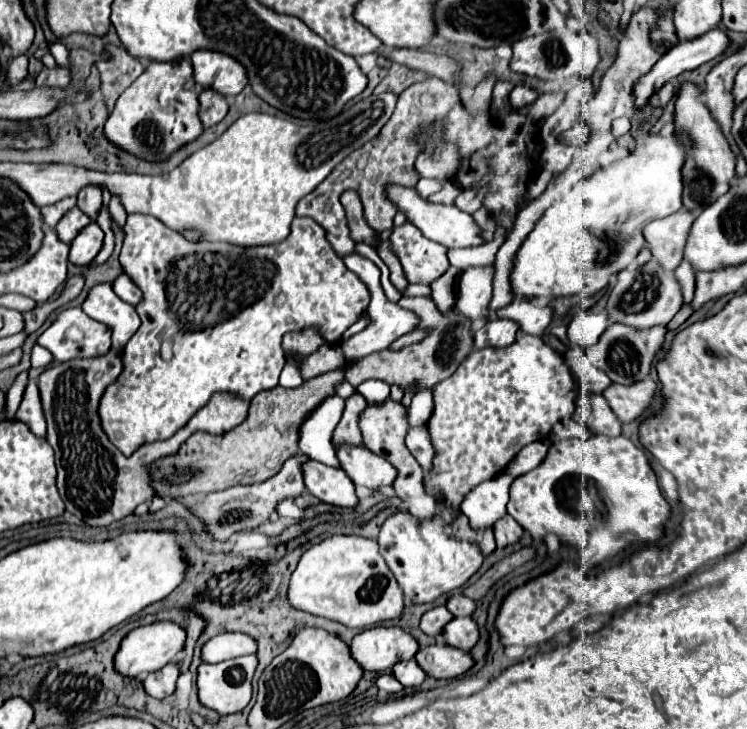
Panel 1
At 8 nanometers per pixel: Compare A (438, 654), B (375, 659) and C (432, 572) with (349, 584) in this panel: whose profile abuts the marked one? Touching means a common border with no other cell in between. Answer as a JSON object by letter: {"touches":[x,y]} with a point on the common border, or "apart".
{"A":"apart","B":{"touches":[370,627]},"C":{"touches":[388,568]}}

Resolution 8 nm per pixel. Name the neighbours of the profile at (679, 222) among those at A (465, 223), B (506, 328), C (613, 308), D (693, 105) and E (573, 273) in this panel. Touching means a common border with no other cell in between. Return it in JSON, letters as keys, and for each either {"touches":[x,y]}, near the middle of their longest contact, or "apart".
{"A":"apart","B":"apart","C":{"touches":[661,267]},"D":{"touches":[689,211]},"E":{"touches":[657,219]}}

